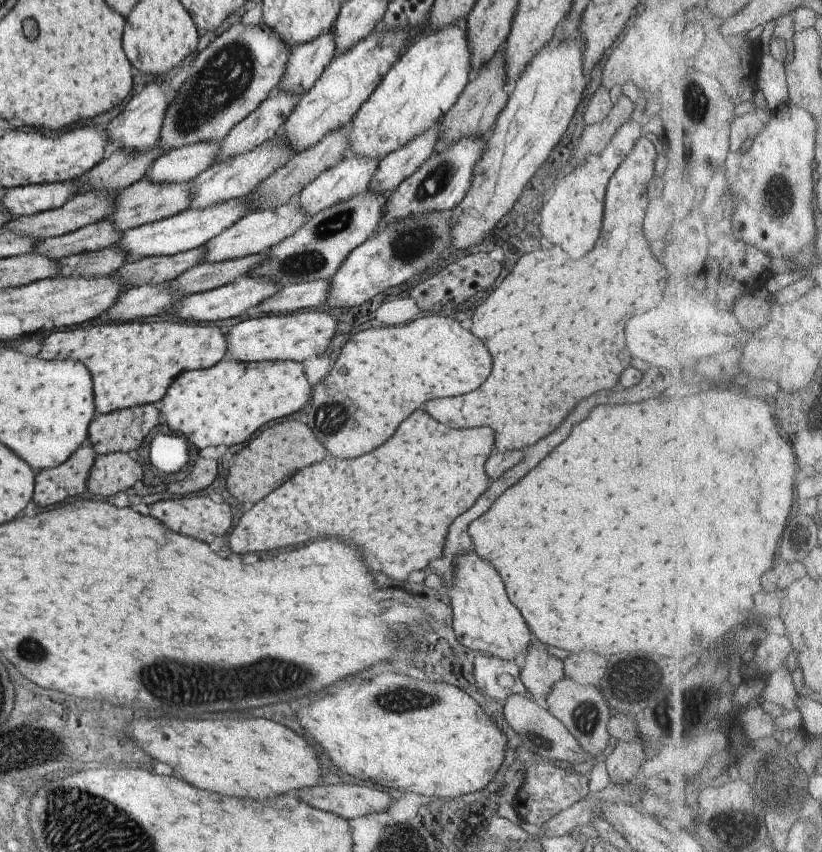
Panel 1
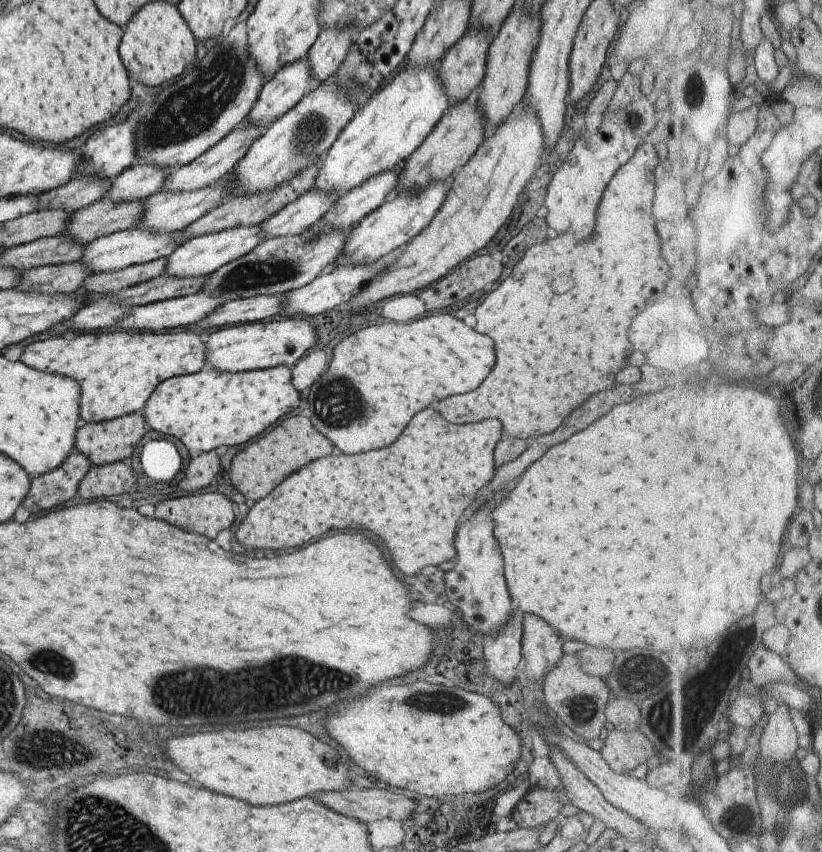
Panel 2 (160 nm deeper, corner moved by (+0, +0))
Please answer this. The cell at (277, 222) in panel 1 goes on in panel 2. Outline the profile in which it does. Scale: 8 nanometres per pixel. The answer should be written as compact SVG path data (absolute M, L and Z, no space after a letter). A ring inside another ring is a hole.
M235 226L228 230L221 230L214 234L207 234L187 239L181 246L177 246L169 256L165 257L164 276L177 276L177 278L185 278L185 276L206 276L231 262L241 258L249 251L252 251L259 242L265 239L263 232L259 230L259 226Z

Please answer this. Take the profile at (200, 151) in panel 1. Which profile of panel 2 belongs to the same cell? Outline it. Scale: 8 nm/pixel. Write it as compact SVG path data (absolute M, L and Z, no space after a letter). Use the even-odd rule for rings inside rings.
M135 162L125 168L117 177L113 177L104 198L119 200L140 200L161 191L165 176L170 169L157 168L151 164Z

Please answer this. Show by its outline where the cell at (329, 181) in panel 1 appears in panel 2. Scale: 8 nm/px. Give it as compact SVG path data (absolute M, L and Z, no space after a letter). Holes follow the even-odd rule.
M311 188L281 208L274 216L261 222L258 225L259 230L263 232L265 239L301 234L309 230L313 222L322 218L339 197L337 192L321 192Z

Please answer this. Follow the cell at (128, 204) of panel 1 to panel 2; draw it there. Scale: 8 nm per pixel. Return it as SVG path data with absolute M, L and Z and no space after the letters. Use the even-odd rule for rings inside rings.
M103 197L85 208L69 213L60 236L67 236L77 244L88 245L99 237L131 229L139 224L143 208L141 204L143 199L113 202Z

